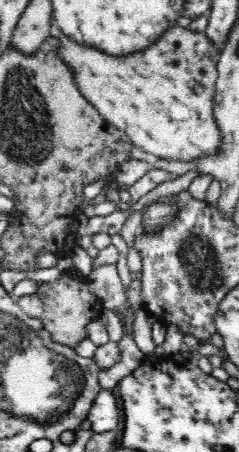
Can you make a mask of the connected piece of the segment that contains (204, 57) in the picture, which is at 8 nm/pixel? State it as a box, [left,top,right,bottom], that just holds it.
[51,23,221,161]

